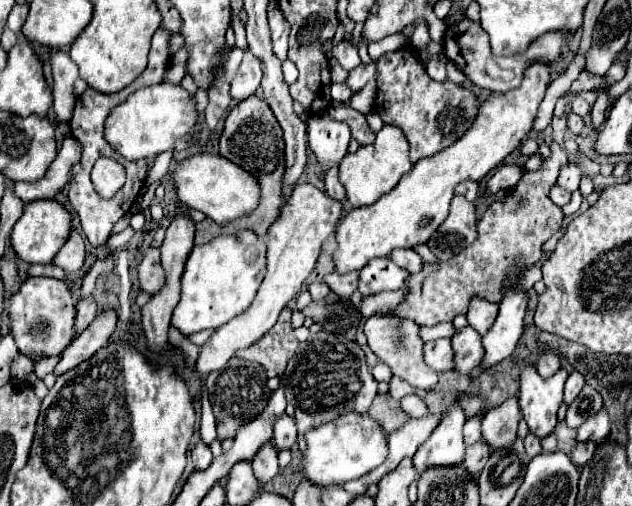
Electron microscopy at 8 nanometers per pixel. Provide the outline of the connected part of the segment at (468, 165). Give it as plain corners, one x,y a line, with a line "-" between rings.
536,62
528,66
520,86
514,92
496,94
480,104
480,112
474,124
468,128
468,134
464,134
456,144
416,162
414,170
408,172
394,190
380,196
380,200
374,204
354,208
350,214
346,214
336,228
338,248
332,254
334,270
338,274
362,270
372,258
388,258
394,248
414,248
428,242
434,230
448,216
448,206
456,184
464,180
480,182
532,132
536,112
548,84
550,68
546,64

